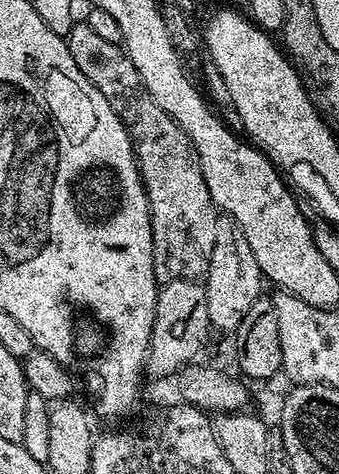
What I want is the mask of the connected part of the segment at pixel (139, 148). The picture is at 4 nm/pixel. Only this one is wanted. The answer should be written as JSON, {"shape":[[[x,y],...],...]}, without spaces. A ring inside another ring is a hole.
{"shape":[[[83,20],[76,21],[66,39],[73,60],[77,60],[77,68],[106,96],[131,137],[149,200],[156,283],[202,279],[217,240],[217,211],[189,136],[153,104],[153,96],[144,88],[126,50],[109,40],[101,40]]]}

